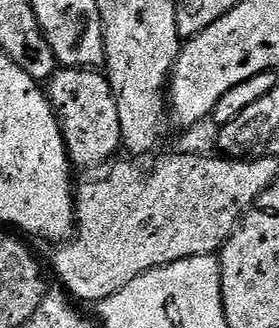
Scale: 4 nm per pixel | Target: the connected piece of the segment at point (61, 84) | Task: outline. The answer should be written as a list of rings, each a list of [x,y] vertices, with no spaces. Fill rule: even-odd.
[[[61,67],[51,80],[46,91],[52,108],[60,117],[60,129],[75,167],[100,168],[111,165],[121,151],[122,122],[118,116],[118,102],[103,71],[91,68]]]

